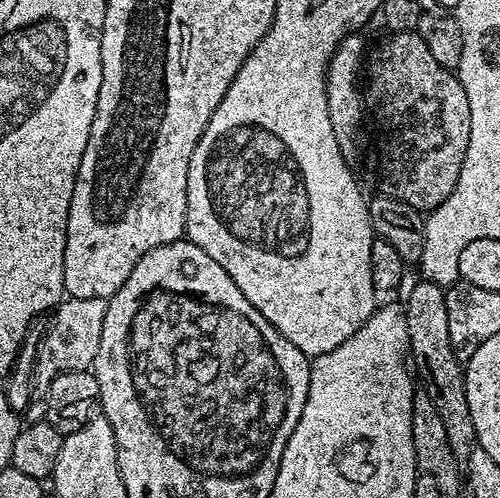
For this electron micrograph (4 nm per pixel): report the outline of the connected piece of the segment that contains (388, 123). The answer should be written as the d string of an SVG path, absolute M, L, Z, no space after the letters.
M418 32L391 33L388 41L383 41L375 50L368 52L365 57L365 84L361 92L365 102L366 112L375 120L375 129L379 132L379 185L382 196L401 199L401 203L409 203L409 207L420 211L430 211L445 203L457 187L457 175L461 175L461 163L465 163L465 151L469 147L469 99L465 95L465 87L461 87L458 72L441 67L437 59L425 47L425 39L419 37Z

